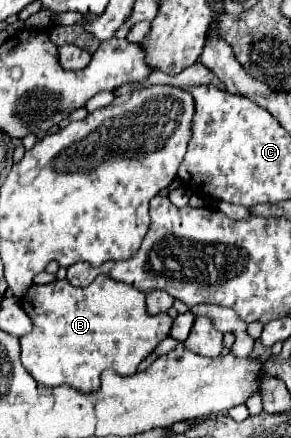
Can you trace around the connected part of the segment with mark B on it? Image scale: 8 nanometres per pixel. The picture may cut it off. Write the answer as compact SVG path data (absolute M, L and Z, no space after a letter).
M105 276L85 288L73 288L67 280L31 286L19 302L33 322L33 330L19 336L27 372L43 386L69 384L81 392L97 390L99 374L107 368L123 376L135 374L137 366L169 336L173 324L169 314L147 314L141 290Z

